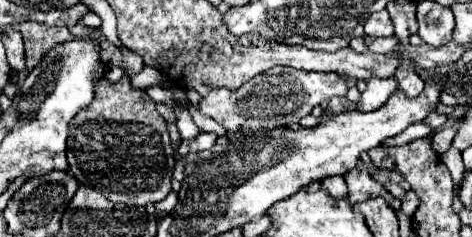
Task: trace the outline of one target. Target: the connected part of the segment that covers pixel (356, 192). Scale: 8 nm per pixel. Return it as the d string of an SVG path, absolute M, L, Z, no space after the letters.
M358 161L358 165L344 175L344 179L348 183L348 201L352 205L358 201L364 201L368 197L384 197L392 209L400 209L400 205L402 205L402 201L394 199L384 189L384 185L382 185L382 189L378 189L378 181L372 177L370 169L362 161Z

